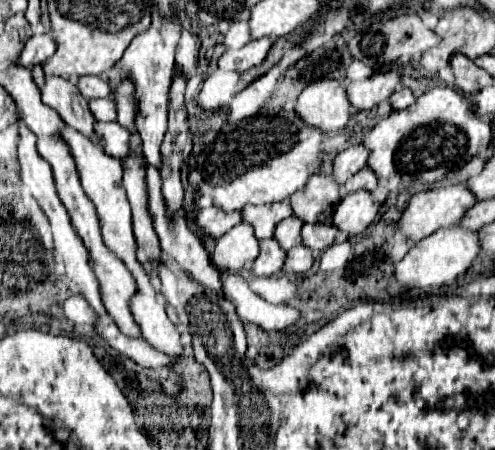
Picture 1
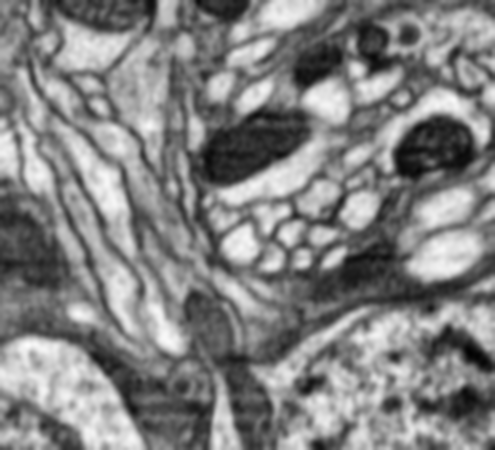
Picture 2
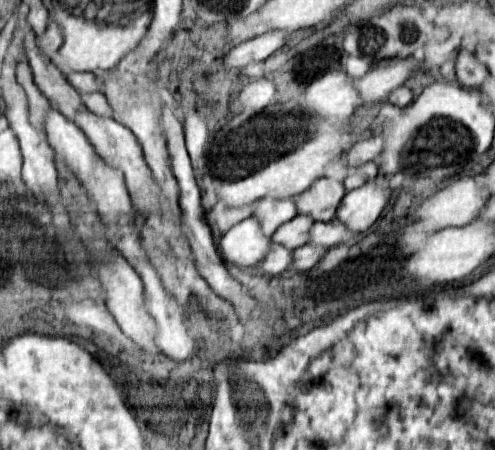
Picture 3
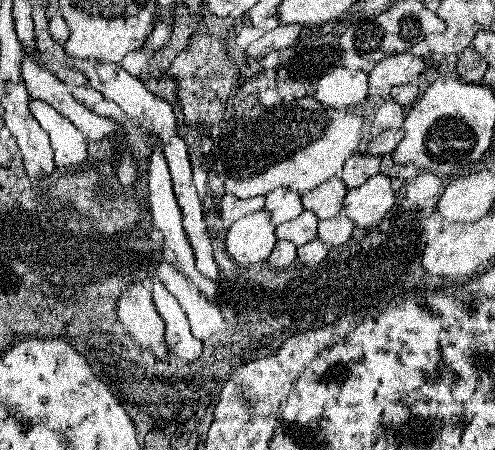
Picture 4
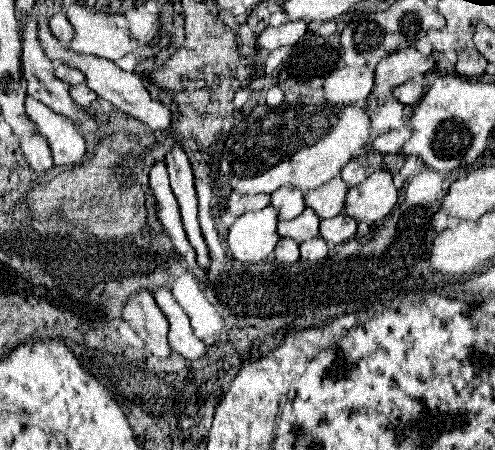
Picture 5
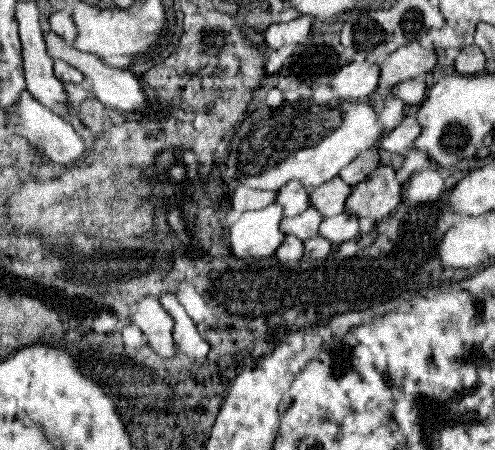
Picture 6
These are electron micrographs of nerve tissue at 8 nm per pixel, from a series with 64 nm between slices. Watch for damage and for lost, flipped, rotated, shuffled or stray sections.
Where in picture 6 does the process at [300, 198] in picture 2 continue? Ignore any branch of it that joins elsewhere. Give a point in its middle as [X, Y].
[330, 199]

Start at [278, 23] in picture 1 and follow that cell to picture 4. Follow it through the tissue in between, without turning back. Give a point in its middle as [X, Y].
[315, 2]

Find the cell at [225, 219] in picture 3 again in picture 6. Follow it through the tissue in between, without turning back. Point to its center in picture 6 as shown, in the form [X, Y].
[244, 200]

